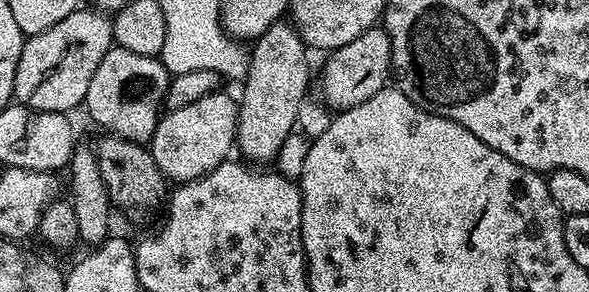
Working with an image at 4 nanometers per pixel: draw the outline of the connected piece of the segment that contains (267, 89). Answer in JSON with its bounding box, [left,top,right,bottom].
[237,22,310,165]

